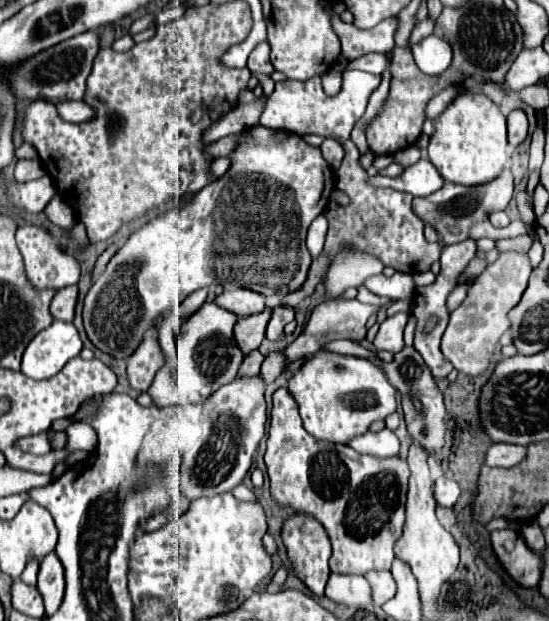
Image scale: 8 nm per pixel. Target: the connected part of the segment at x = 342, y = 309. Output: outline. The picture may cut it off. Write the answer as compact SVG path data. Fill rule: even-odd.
M335 298L333 302L323 302L317 306L317 310L311 312L305 330L297 336L297 340L293 344L289 344L285 348L285 354L291 360L295 360L297 356L307 356L307 354L315 354L317 350L321 350L327 342L337 340L337 338L349 338L349 340L363 340L365 338L365 330L367 330L367 320L378 312L380 307L363 304L353 298L353 300L345 300L345 298Z

